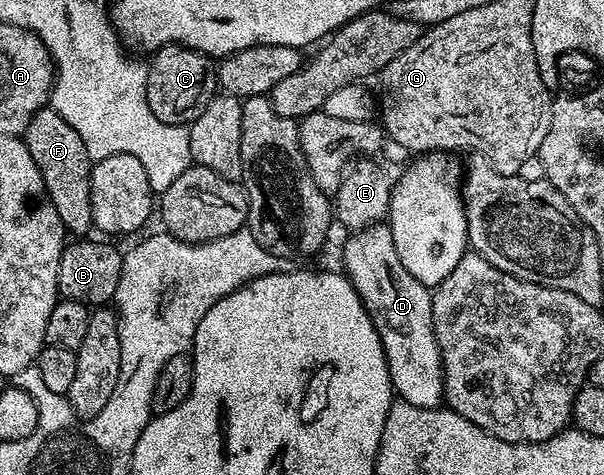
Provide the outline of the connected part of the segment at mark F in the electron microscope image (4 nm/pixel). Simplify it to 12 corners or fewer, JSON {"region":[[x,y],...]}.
{"region":[[56,110],[22,140],[71,236],[92,233],[85,140]]}

